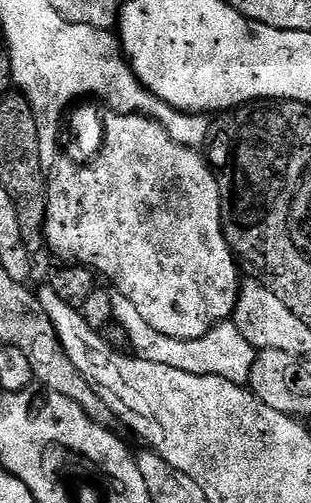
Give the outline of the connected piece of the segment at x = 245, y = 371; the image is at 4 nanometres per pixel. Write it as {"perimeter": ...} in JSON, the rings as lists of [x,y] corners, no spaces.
{"perimeter":[[[119,297],[116,301],[114,317],[119,324],[122,322],[122,327],[128,334],[150,335],[152,346],[170,347],[171,353],[178,355],[176,366],[188,373],[215,375],[216,377],[224,377],[233,383],[245,384],[254,371],[254,364],[258,362],[259,352],[250,344],[248,337],[244,337],[244,333],[240,333],[240,329],[235,327],[233,322],[230,321],[219,323],[207,335],[199,339],[168,337],[164,333],[156,331],[154,326],[142,316],[142,312],[139,311],[137,305],[125,297]]]}

